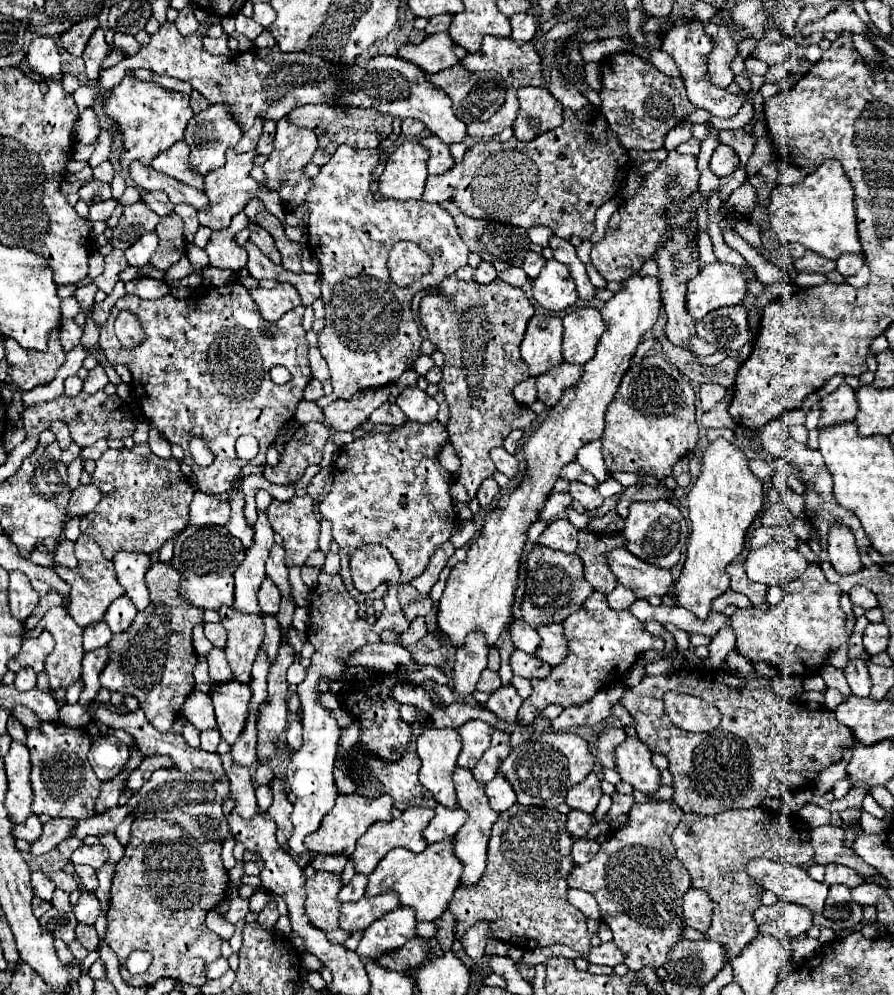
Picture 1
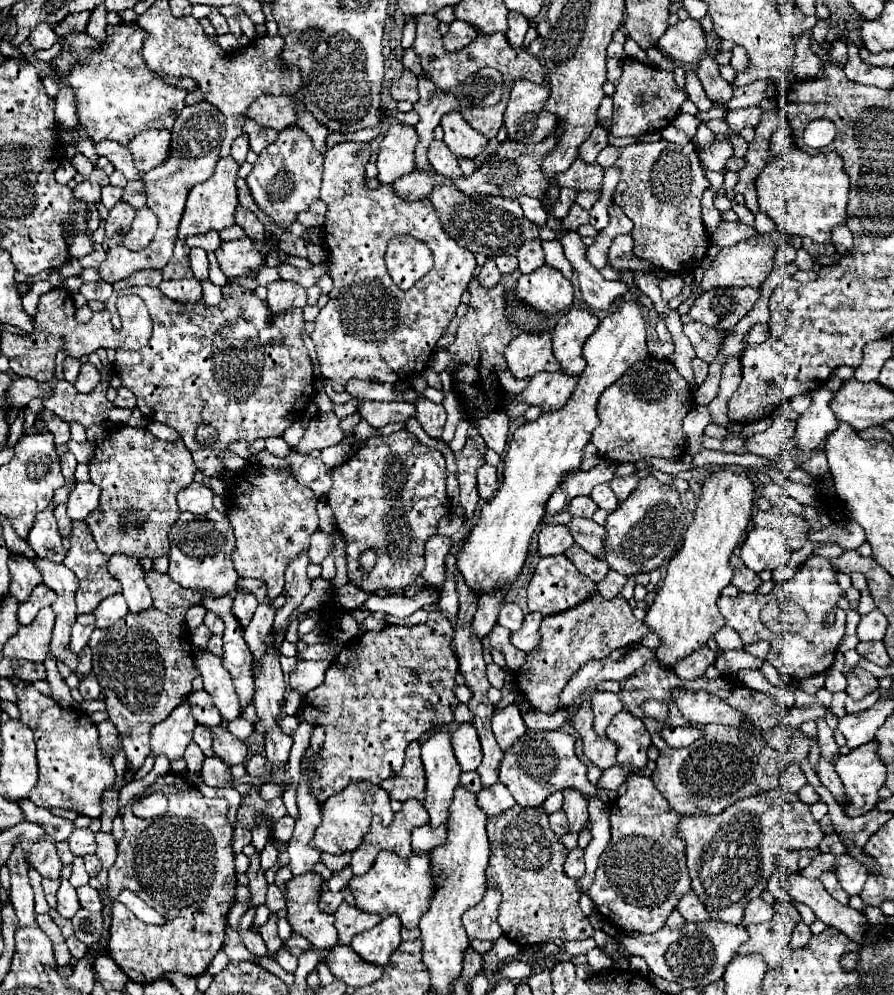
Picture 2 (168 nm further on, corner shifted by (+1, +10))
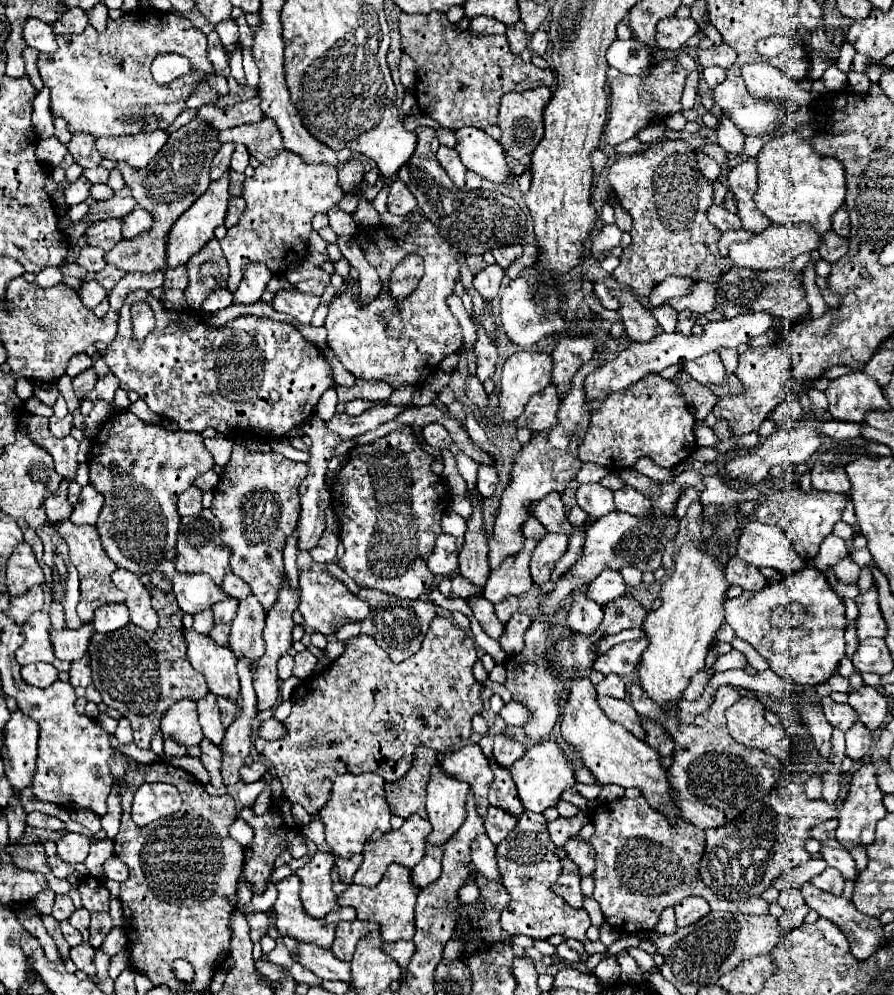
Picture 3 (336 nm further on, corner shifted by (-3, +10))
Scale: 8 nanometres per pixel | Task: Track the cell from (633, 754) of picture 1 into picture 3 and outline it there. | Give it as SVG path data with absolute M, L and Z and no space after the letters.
M603 696L603 698L597 698L597 702L609 720L625 726L629 732L633 732L635 738L645 740L643 726L639 724L639 714L635 712L635 708L631 706L629 700L615 700L615 698Z

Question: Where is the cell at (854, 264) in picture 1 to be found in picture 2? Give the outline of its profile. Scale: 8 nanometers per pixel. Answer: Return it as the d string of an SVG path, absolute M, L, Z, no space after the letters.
M839 224L839 226L831 228L831 242L835 244L837 254L845 254L853 244L853 234L845 224Z

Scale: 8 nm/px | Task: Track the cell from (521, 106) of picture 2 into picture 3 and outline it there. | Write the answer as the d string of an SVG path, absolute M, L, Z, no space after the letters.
M535 88L535 90L527 90L527 92L507 92L507 96L503 96L501 100L501 108L499 108L499 128L501 128L501 146L503 150L515 158L521 160L523 156L529 156L539 140L543 138L543 110L547 106L551 98L551 90L549 88Z

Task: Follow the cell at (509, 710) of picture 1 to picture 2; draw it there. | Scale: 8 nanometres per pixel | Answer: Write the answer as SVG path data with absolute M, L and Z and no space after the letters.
M509 704L503 710L495 710L493 714L493 734L501 750L509 750L515 740L519 740L525 734L525 724L521 720L519 708L515 704Z

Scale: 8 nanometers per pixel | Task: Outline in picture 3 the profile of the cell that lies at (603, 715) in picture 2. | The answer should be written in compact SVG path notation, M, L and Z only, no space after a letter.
M615 674L605 676L605 680L595 686L595 690L597 690L599 696L611 696L611 698L619 698L619 700L623 700L627 696L625 680L615 676Z

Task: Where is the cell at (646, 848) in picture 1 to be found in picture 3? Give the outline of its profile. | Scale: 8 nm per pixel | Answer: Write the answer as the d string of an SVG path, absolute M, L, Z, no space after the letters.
M645 796L601 802L593 810L593 826L595 834L591 836L591 844L597 852L593 898L599 902L605 920L613 928L629 934L653 930L659 922L659 914L687 896L703 896L713 910L731 914L769 914L769 904L763 898L727 902L707 890L697 872L705 848L703 830L695 828L685 818L671 824L665 812L647 804Z

